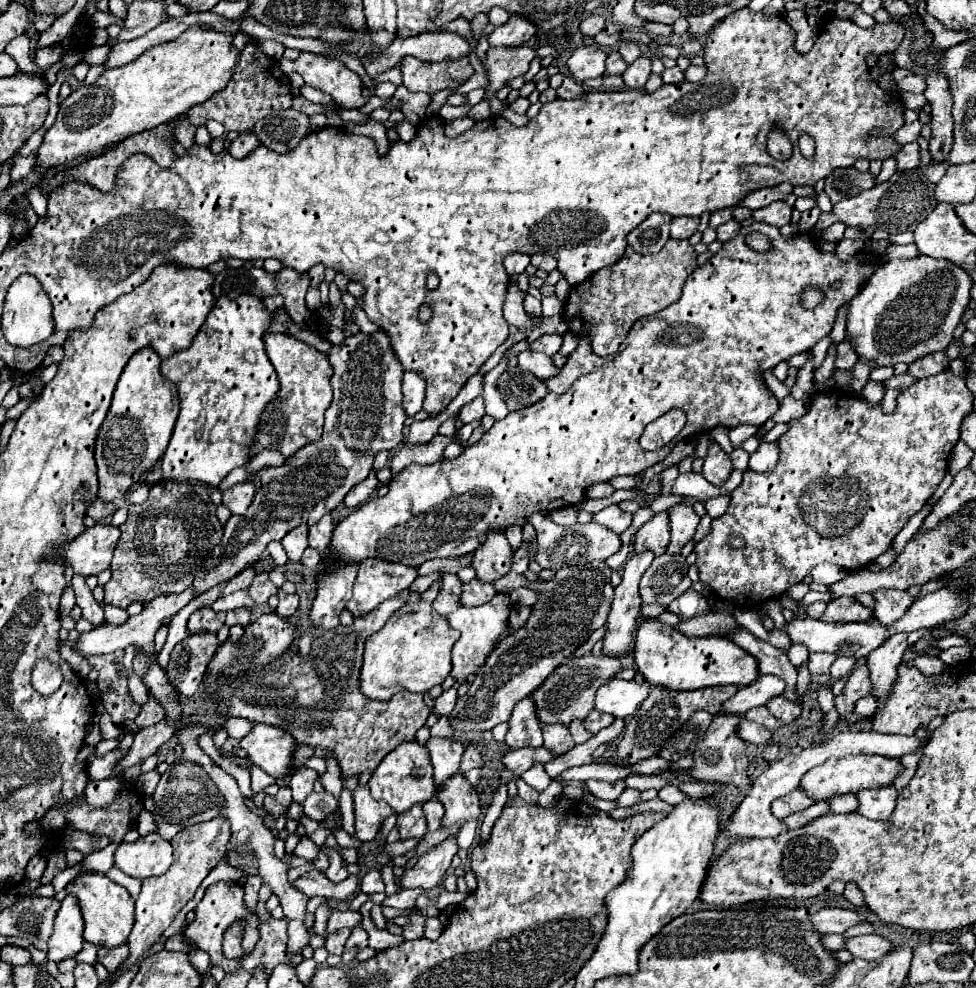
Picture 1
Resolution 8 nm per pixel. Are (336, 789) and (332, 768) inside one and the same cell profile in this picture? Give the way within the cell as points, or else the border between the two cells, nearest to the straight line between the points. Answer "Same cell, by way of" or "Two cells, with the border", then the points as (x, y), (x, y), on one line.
Same cell, by way of (332, 779)

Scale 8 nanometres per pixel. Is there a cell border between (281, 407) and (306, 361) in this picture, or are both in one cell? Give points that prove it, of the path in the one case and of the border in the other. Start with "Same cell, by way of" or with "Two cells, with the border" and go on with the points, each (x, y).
Same cell, by way of (292, 375)

